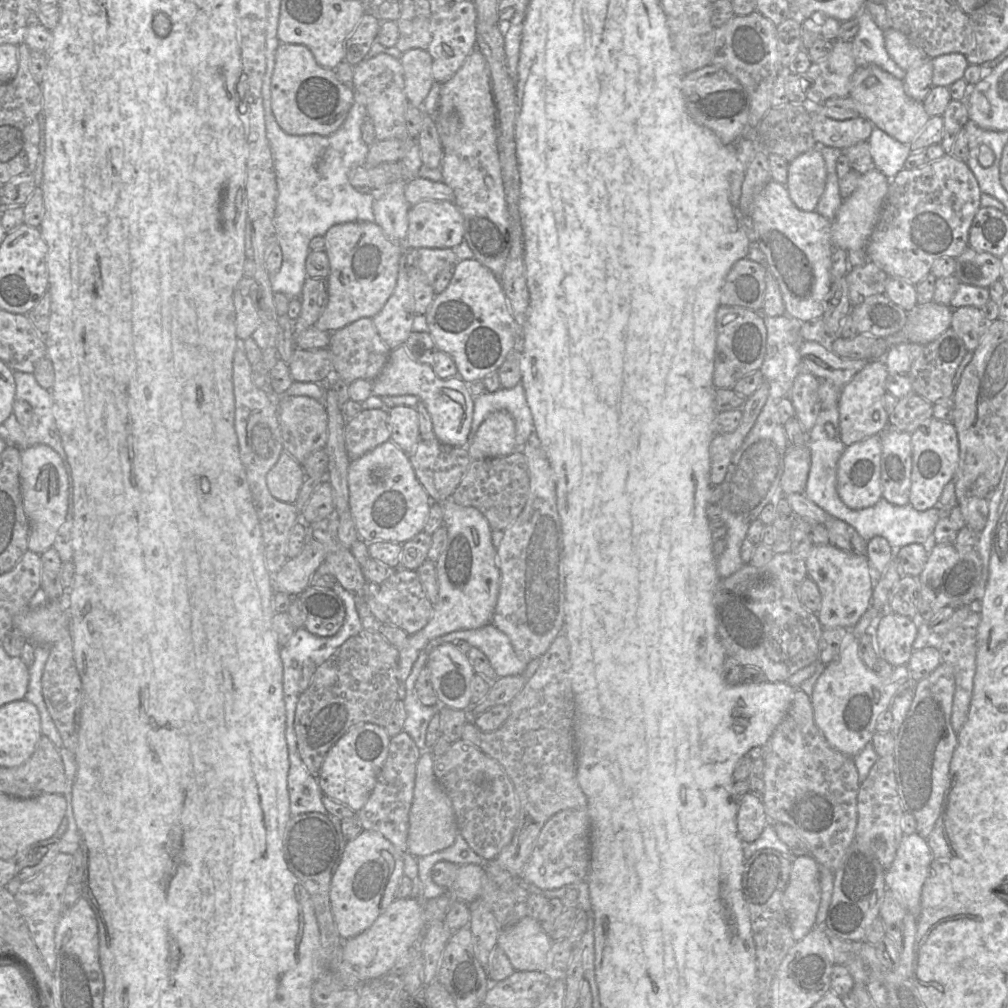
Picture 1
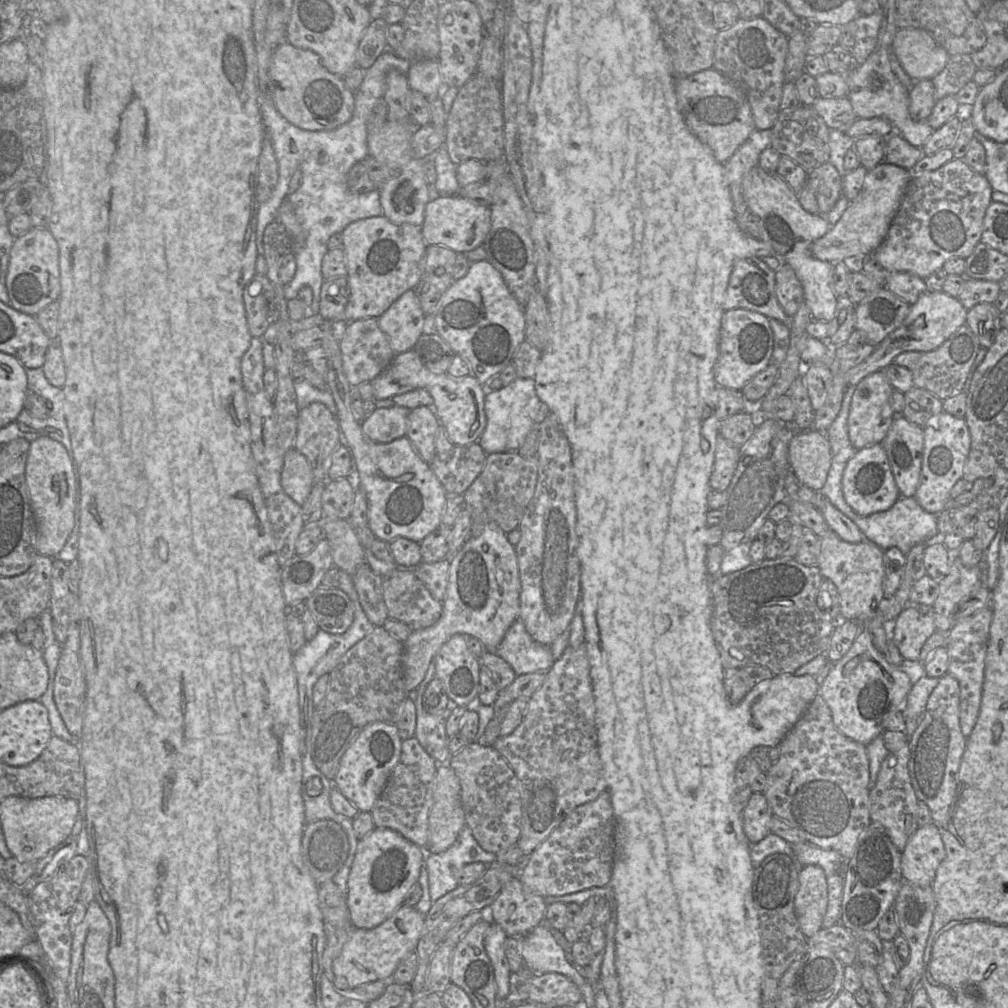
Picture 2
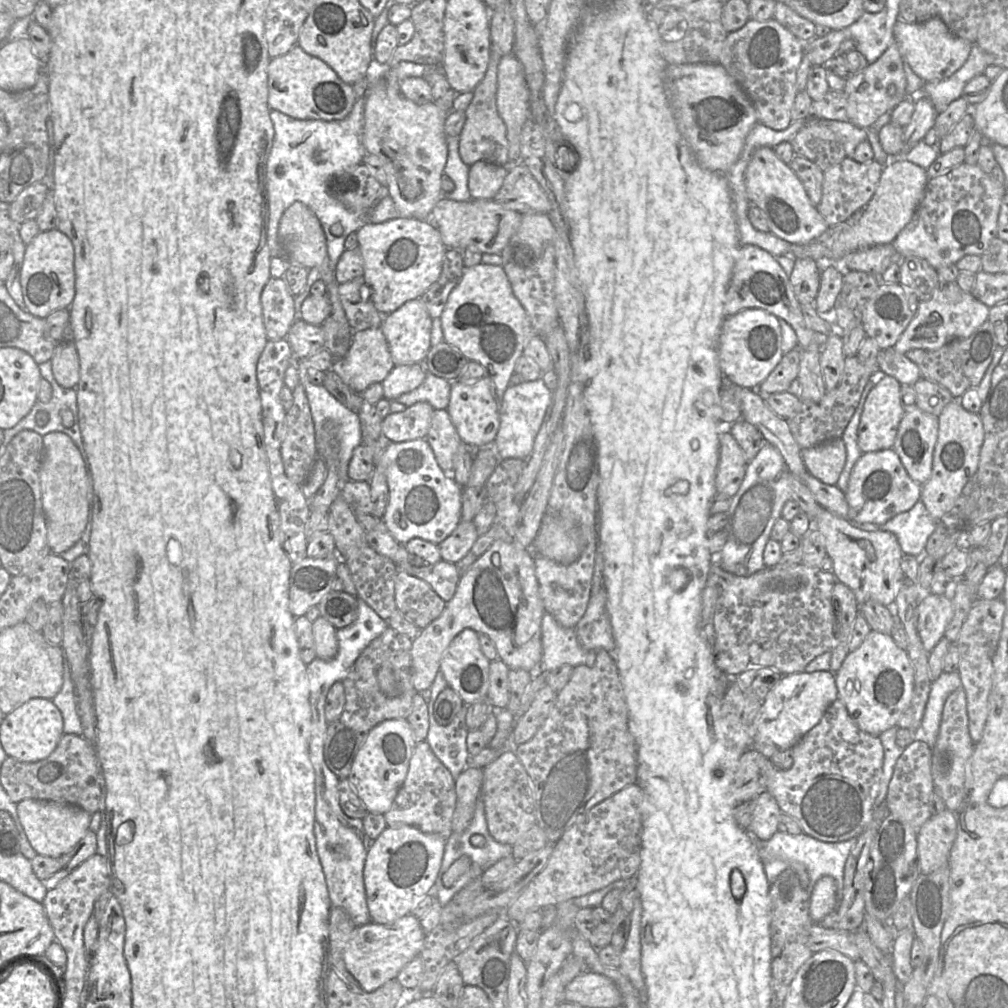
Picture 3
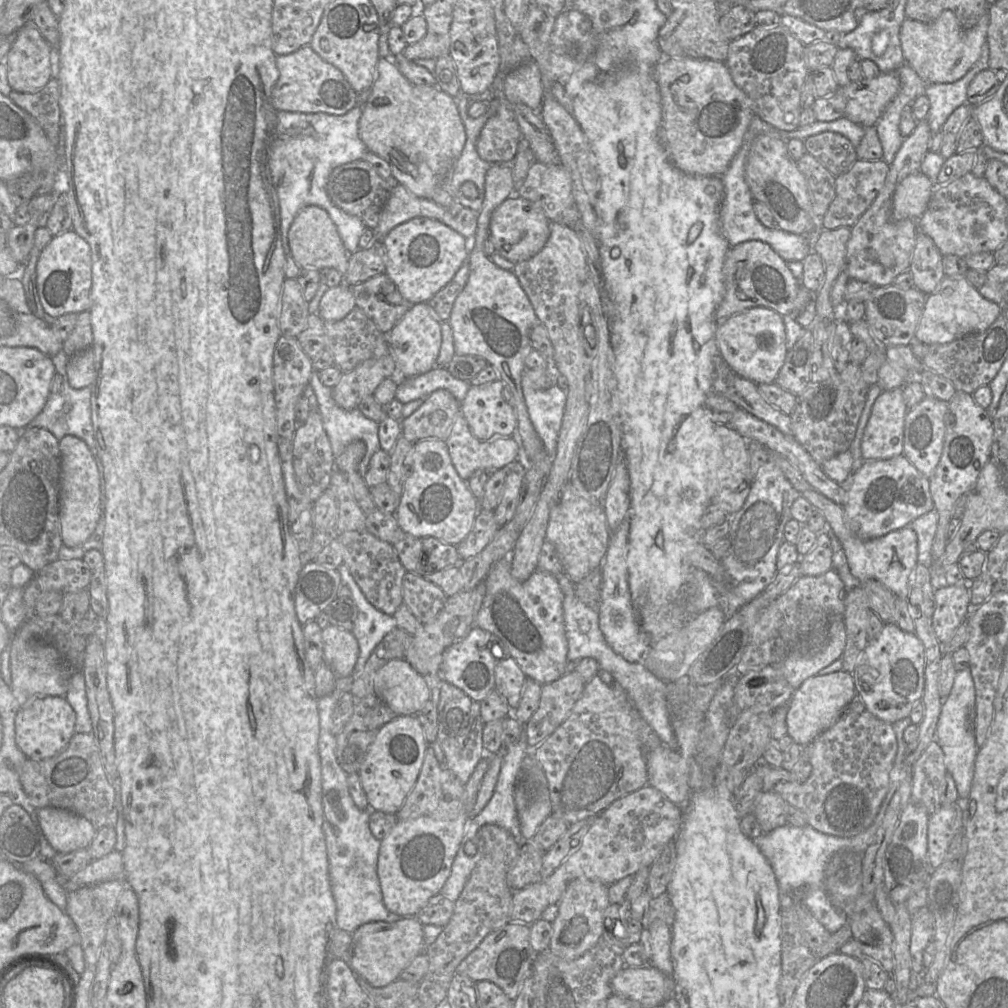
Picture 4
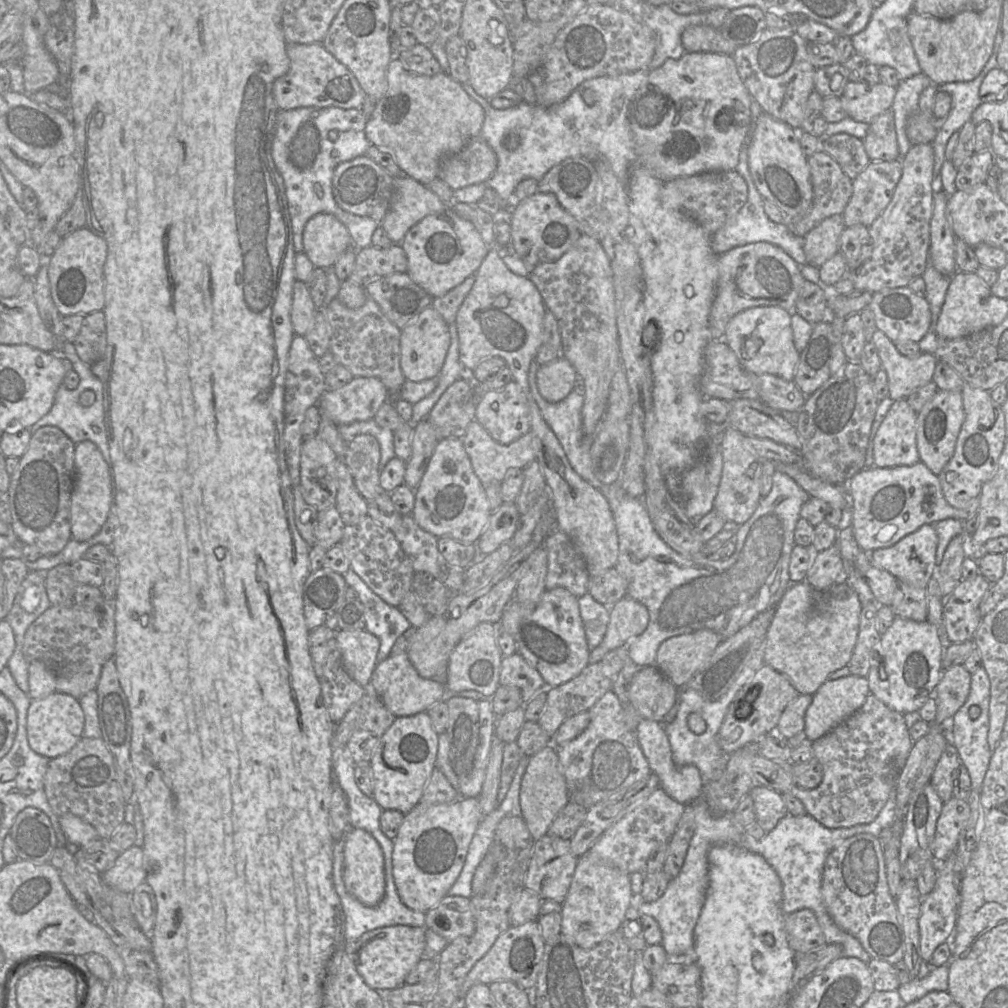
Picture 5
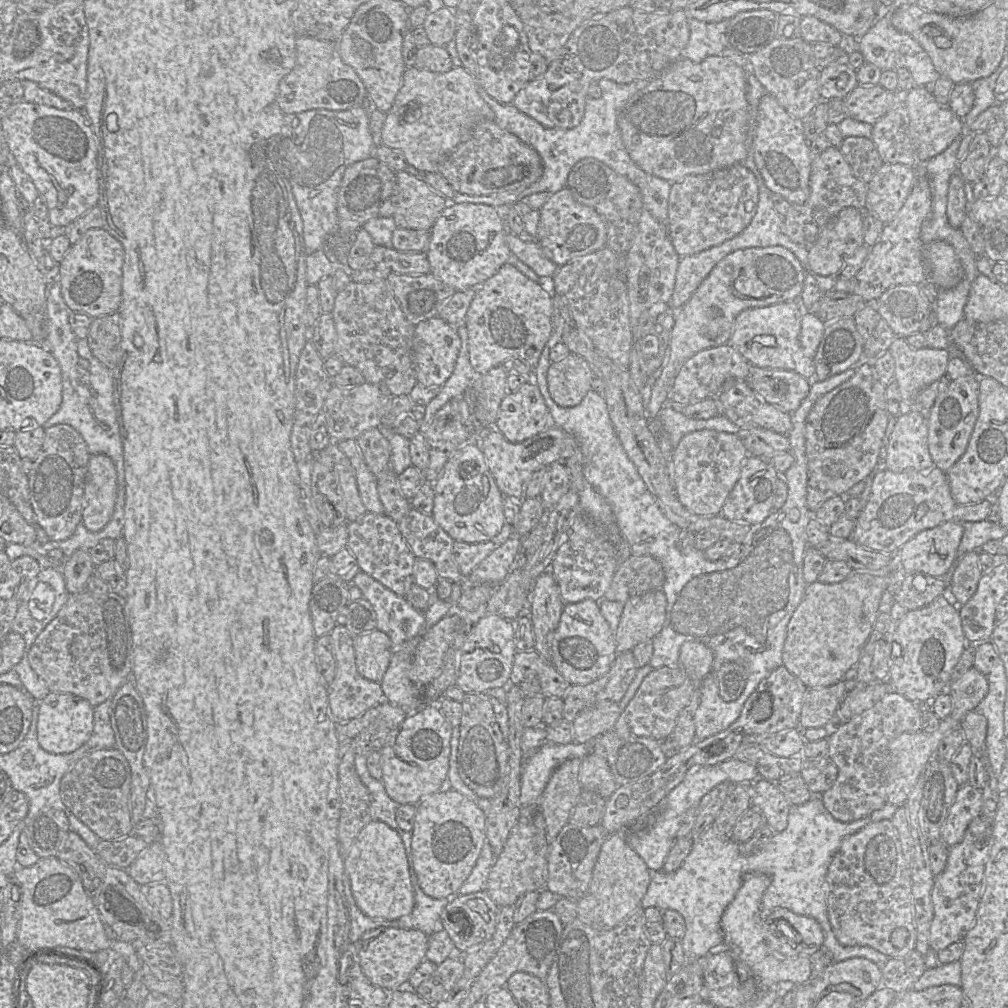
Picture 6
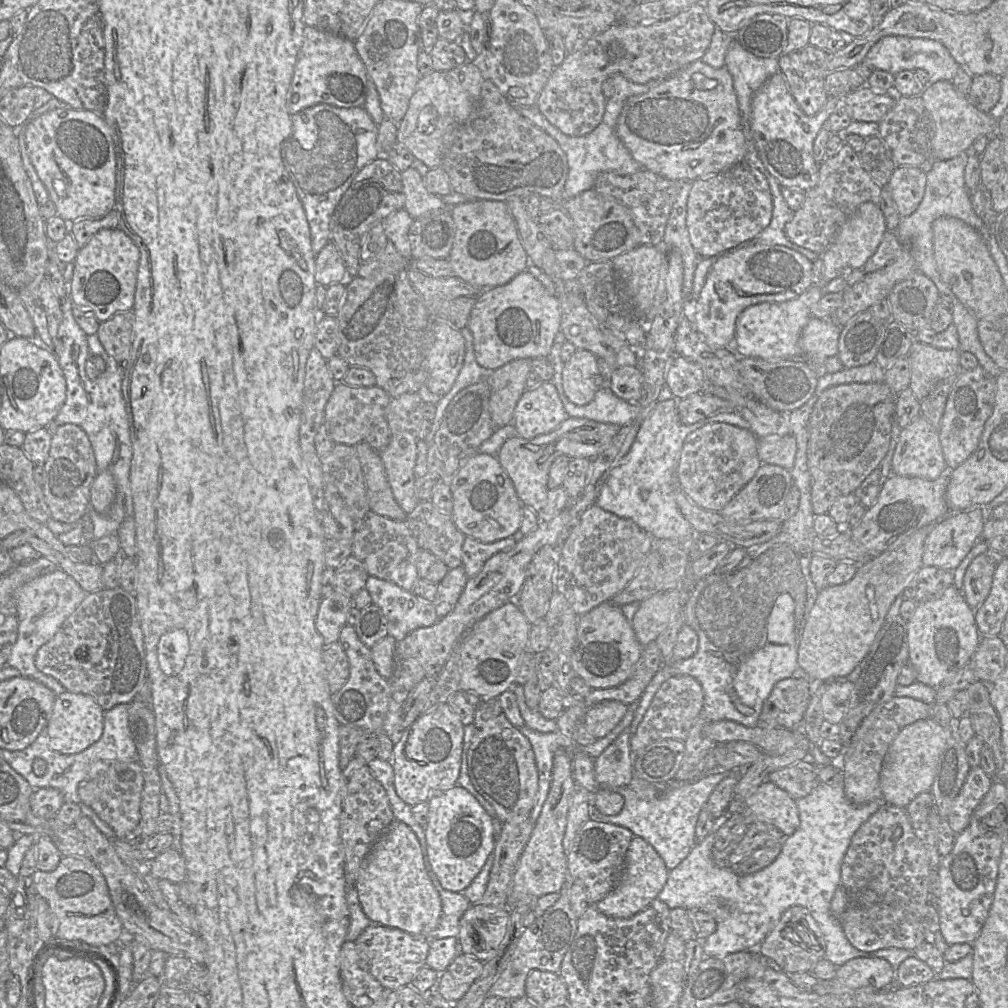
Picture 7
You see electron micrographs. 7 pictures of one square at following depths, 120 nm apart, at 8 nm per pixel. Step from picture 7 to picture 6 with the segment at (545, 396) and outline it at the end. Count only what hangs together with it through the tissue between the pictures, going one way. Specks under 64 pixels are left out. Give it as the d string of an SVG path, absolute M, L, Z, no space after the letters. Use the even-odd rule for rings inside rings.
M526 382L504 397L494 428L509 442L520 443L555 426L539 387Z

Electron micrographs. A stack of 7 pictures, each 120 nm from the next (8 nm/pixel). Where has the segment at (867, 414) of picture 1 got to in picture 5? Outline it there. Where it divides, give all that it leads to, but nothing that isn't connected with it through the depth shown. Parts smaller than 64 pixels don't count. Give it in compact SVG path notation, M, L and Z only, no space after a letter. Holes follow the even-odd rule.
M907 399L895 400L873 441L877 467L910 466L918 463L917 413Z

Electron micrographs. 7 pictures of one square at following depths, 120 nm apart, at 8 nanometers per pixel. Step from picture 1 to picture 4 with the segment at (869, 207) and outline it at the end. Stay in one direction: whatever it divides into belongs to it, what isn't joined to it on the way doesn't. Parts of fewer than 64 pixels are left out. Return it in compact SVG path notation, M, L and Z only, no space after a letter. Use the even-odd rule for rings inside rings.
M922 172L908 175L893 194L894 220L918 220L927 209L935 183Z

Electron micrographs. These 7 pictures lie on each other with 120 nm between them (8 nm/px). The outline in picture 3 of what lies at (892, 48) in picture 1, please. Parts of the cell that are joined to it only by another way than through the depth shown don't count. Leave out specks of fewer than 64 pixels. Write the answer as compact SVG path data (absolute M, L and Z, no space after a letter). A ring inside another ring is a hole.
M932 18L932 19L929 19L928 21L926 22L923 22L923 23L907 23L907 22L904 22L902 20L898 20L896 22L896 25L894 27L894 36L895 36L895 41L897 43L897 46L898 46L898 49L899 49L899 52L902 56L902 59L903 59L903 62L907 62L911 69L925 82L933 82L933 81L941 81L941 80L944 80L944 79L947 79L949 78L951 75L953 75L958 69L960 69L963 64L966 62L967 58L969 57L969 54L970 54L970 51L972 49L972 46L973 44L962 39L962 38L959 38L957 36L955 36L954 34L952 34L950 32L950 30L948 29L948 27L946 26L946 24L940 19L940 18Z

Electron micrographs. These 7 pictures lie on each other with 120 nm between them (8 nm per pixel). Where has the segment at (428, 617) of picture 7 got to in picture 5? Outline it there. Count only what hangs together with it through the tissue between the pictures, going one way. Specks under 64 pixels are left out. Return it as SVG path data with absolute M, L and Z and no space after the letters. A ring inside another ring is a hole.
M349 568L342 575L364 605L365 630L379 638L377 661L383 661L390 655L396 639L404 632L404 615L398 607L387 604L376 595L353 569Z

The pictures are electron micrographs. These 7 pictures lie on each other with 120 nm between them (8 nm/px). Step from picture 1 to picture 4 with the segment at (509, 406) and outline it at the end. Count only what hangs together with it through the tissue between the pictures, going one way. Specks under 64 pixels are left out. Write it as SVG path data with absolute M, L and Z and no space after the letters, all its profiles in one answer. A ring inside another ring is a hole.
M523 374L522 393L530 420L548 454L553 457L565 411L567 391L558 386L539 389Z

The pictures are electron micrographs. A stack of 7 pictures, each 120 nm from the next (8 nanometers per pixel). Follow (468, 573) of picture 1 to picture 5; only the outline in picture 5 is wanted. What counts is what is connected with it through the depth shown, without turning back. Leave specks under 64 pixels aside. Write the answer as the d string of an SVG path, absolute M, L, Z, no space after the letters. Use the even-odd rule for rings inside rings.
M565 588L546 589L535 607L525 607L517 601L508 603L499 624L513 637L517 653L541 674L548 687L573 679L589 664L591 650L578 597Z

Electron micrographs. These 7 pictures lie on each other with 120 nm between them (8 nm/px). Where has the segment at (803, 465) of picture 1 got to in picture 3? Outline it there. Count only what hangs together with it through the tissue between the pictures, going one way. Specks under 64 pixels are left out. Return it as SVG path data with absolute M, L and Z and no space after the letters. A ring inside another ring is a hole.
M841 438L801 449L801 458L807 472L829 485L836 485L846 457L846 446Z

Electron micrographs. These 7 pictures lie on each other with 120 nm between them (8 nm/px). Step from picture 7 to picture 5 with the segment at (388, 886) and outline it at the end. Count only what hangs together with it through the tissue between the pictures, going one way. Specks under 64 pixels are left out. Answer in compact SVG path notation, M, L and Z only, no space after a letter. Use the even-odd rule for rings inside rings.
M351 828L344 840L344 883L361 903L377 905L385 895L384 856L376 839L363 829Z

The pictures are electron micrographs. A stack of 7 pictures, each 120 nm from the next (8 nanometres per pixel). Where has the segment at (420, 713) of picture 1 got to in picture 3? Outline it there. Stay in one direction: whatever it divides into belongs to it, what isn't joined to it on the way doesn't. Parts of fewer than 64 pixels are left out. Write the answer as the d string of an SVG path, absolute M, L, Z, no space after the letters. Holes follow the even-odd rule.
M433 702L428 704L429 729L425 741L454 778L469 767L468 760L471 757L466 744L470 731L465 722L467 709L468 705L463 706L455 719L443 726L433 716Z

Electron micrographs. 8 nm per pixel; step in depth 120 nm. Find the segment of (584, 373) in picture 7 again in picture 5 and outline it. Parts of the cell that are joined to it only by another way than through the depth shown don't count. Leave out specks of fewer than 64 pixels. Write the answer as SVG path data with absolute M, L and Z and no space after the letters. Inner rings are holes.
M564 357L540 366L536 379L540 394L549 402L562 401L579 384L577 371Z

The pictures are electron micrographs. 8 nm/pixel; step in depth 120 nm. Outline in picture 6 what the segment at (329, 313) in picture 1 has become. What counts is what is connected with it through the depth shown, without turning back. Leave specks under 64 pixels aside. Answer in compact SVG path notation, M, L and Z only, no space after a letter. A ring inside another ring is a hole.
M451 204L442 211L430 229L431 237L425 251L430 264L430 274L453 290L465 290L477 284L484 284L509 261L512 256L505 240L505 222L498 215L494 206L484 204Z

